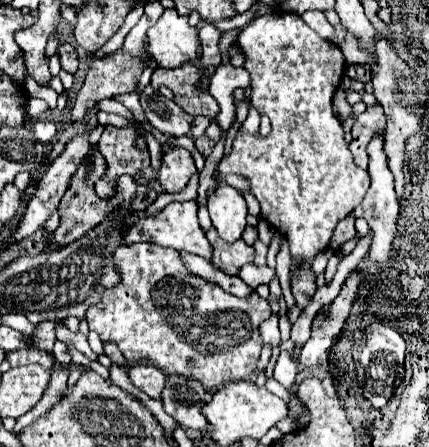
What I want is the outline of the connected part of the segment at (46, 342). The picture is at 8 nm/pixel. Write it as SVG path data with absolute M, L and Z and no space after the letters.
M42 320L36 324L36 330L32 334L32 344L36 344L40 350L52 352L52 344L56 342L56 326L60 320Z

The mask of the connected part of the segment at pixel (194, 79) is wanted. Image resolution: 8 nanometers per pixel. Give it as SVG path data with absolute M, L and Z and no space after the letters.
M186 64L184 68L176 70L156 70L152 76L152 88L170 88L174 92L174 102L192 116L216 118L220 112L218 102L212 98L208 90L200 88L200 82L210 80L214 72L216 66L200 68L200 64Z

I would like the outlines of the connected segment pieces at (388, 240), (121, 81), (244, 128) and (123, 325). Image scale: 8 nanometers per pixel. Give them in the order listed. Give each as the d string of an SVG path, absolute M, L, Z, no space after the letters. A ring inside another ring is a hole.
M376 136L370 144L368 144L368 154L370 154L370 164L368 164L368 174L372 178L372 184L364 196L364 200L356 206L354 216L356 218L364 218L374 234L368 258L372 264L386 268L392 262L392 242L396 238L396 224L398 224L398 216L400 216L400 206L396 200L396 192L394 192L394 178L392 172L386 164L386 154L384 154L384 140L382 136Z
M146 2L144 6L144 16L140 18L140 22L128 32L126 40L124 40L124 46L114 52L114 54L108 54L104 58L98 58L92 62L88 74L86 74L86 80L84 80L84 86L82 90L78 92L78 98L76 98L76 104L72 108L72 118L80 116L80 108L84 108L84 104L88 104L88 100L104 100L104 98L112 98L112 96L118 96L118 94L126 94L126 92L134 92L136 88L136 82L140 80L142 76L142 70L146 64L150 64L152 56L148 54L146 50L146 44L148 44L148 28L152 24L158 22L158 18L162 16L164 12L164 6L160 2Z
M248 102L248 118L246 118L246 122L240 126L240 132L254 134L254 132L258 132L258 126L260 126L260 114L258 114L258 110L252 106L252 102Z
M130 244L116 248L116 264L120 264L122 282L104 292L100 304L94 304L88 310L88 324L102 342L114 342L128 362L150 362L166 374L180 374L186 378L198 380L204 388L220 388L230 380L246 380L256 370L256 362L262 350L258 324L270 318L272 310L268 300L252 292L246 300L236 298L234 294L224 292L218 284L206 282L200 276L194 276L186 270L180 260L180 254L172 248L158 244ZM188 360L194 360L194 366L188 366Z

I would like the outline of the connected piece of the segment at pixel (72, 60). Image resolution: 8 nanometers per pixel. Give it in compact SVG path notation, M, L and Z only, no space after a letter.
M62 44L62 46L58 48L58 56L60 56L62 68L74 74L76 68L78 68L78 54L76 54L76 50L74 50L70 44Z

